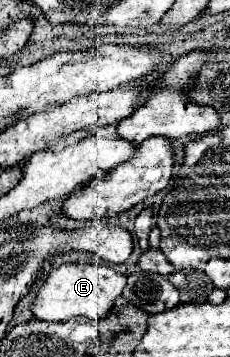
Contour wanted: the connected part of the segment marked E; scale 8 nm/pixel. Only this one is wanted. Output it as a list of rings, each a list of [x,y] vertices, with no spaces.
[[[90,263],[60,265],[48,275],[46,283],[36,295],[32,313],[36,319],[42,321],[66,321],[72,317],[88,317],[90,321],[98,321],[112,313],[114,301],[122,295],[124,287],[126,287],[126,275],[116,273],[112,267],[90,265]]]

